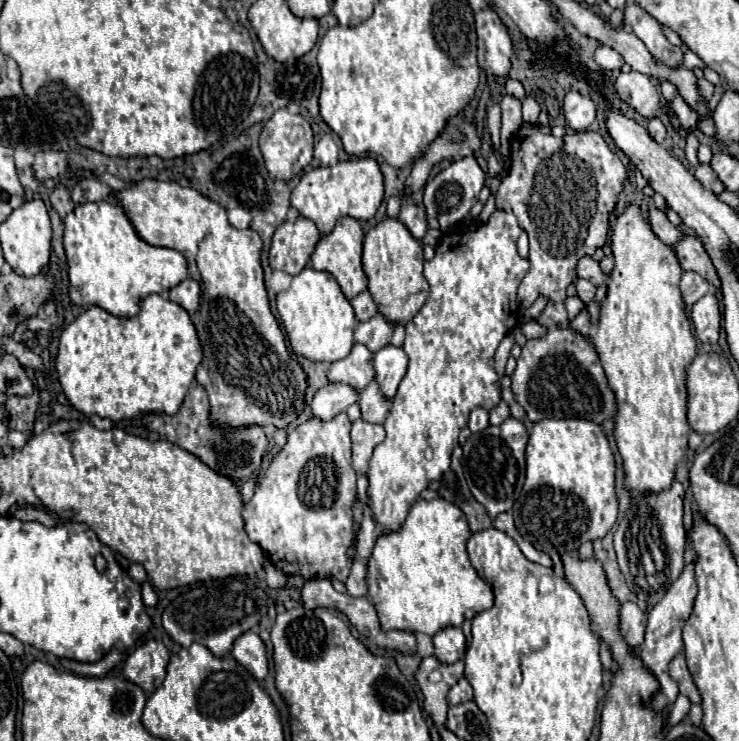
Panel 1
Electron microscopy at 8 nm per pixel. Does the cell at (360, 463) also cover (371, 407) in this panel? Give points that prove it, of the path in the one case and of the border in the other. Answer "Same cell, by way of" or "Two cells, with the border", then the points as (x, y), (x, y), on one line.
Two cells, with the border (361, 418), (364, 419), (364, 421), (369, 421), (373, 424), (383, 424)

